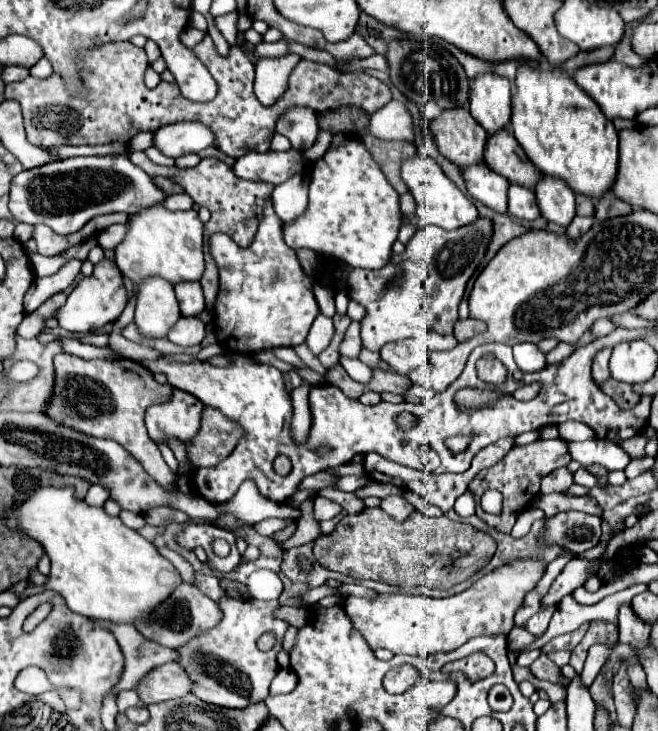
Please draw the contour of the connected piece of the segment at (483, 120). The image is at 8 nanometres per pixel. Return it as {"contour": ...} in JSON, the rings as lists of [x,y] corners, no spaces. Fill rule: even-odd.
{"contour":[[[496,74],[478,76],[470,86],[470,114],[488,134],[506,128],[512,114],[510,82]]]}

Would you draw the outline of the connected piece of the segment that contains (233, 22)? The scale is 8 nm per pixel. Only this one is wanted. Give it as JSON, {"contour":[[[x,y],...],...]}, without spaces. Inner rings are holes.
{"contour":[[[230,12],[230,14],[226,14],[226,16],[216,18],[216,26],[218,26],[218,30],[224,34],[224,38],[228,40],[230,46],[237,44],[238,12]]]}

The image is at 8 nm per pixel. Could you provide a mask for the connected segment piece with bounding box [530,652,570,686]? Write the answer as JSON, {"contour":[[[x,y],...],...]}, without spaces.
{"contour":[[[544,652],[532,662],[530,670],[532,670],[532,674],[534,674],[538,680],[550,680],[550,682],[560,684],[560,686],[568,686],[568,682],[570,682],[568,678],[562,676],[560,668],[558,668]]]}

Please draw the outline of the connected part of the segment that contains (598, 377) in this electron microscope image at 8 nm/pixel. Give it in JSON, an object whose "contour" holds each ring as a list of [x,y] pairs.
{"contour":[[[604,348],[598,352],[596,360],[594,360],[594,368],[592,368],[592,376],[596,380],[596,384],[602,384],[606,380],[610,380],[610,368],[608,368],[608,360],[610,360],[612,350]]]}

